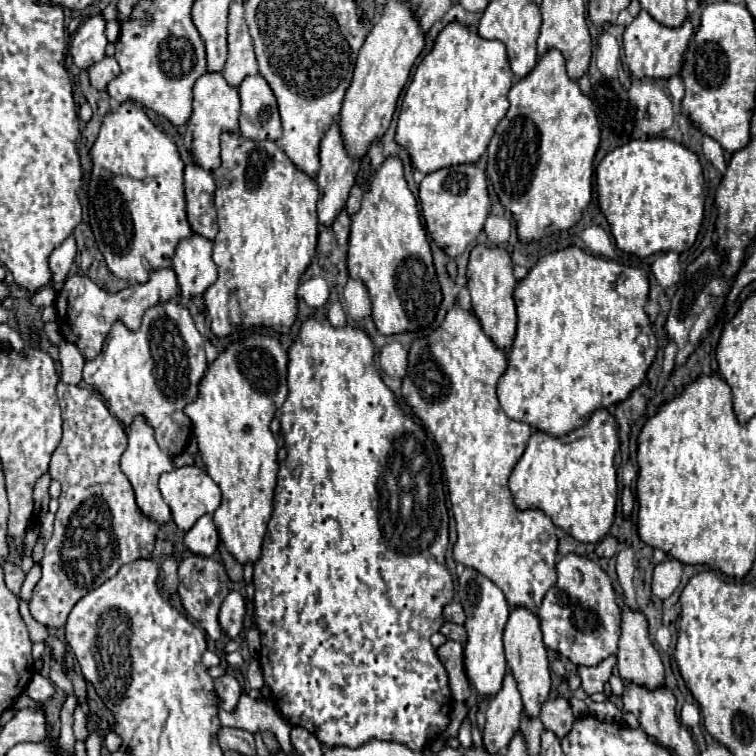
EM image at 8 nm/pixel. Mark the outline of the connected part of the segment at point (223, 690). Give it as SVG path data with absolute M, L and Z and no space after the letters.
M221 675L213 681L215 695L219 697L219 707L233 713L237 709L237 701L241 695L241 685L233 675Z

